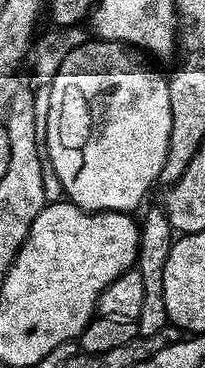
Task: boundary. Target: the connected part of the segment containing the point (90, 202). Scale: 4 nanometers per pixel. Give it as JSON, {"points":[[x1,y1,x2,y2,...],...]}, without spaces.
{"points":[[88,40,82,46,69,52,61,64,61,68,50,79,51,95,47,98,47,122,45,118,45,158,49,163,49,170,55,173,59,186,64,190,66,201,80,206,82,210,121,210,135,212,139,201,146,196,159,180,159,173,165,164,165,156,169,152,169,128,173,125,173,112,169,112,170,81,163,78,151,66,139,62,140,55,132,52,126,45,118,42,104,42,102,40]]}

